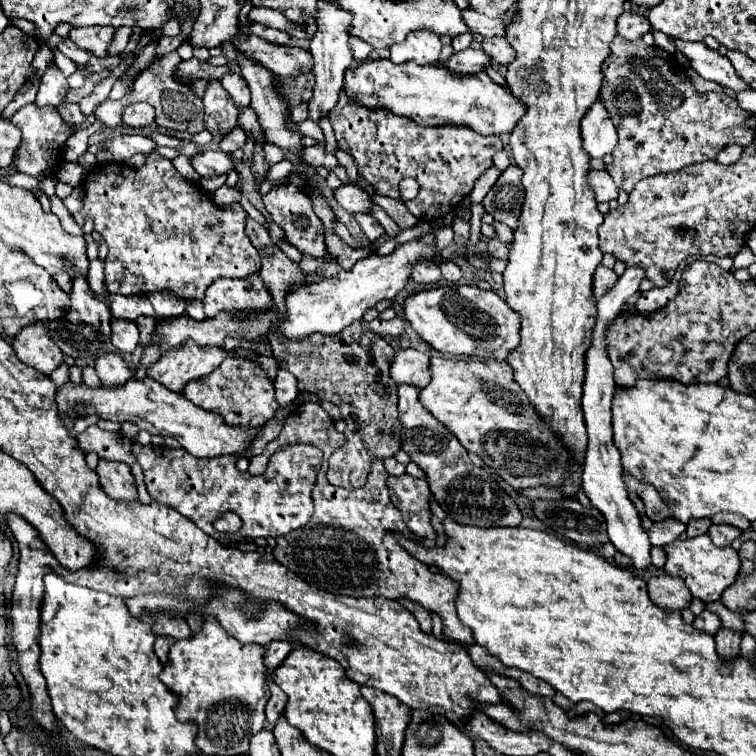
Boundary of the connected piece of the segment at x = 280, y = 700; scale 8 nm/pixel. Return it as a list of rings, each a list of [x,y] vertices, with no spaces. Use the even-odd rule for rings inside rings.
[[[268,675],[268,687],[270,687],[270,699],[268,699],[268,705],[266,705],[266,719],[270,723],[276,723],[278,715],[284,711],[284,705],[286,705],[286,695],[284,691],[274,683],[272,675]]]

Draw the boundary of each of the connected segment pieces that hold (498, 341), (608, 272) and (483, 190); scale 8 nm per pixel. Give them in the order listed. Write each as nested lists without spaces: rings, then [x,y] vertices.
[[[446,285],[418,291],[406,297],[404,315],[410,327],[444,355],[476,355],[482,359],[506,359],[508,351],[518,347],[518,315],[494,291],[482,291],[476,285]]]
[[[598,267],[594,273],[594,299],[598,301],[606,291],[610,291],[610,287],[614,287],[614,283],[618,281],[618,275],[612,269],[606,267]]]
[[[490,167],[484,175],[480,175],[480,177],[476,179],[474,189],[472,189],[472,193],[468,195],[468,199],[470,199],[472,203],[482,203],[482,199],[484,199],[486,193],[492,189],[492,185],[496,183],[498,177],[500,177],[500,171],[498,171],[496,167]]]

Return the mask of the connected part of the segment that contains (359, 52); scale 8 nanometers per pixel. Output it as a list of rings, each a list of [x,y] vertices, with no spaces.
[[[358,37],[350,39],[350,47],[354,47],[354,57],[356,59],[366,59],[370,55],[370,51],[372,51],[372,45],[362,41],[362,39],[358,39]]]

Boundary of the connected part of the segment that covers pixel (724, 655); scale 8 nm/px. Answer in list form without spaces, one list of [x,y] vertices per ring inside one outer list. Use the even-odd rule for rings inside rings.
[[[722,627],[722,631],[718,631],[714,639],[716,639],[716,651],[718,651],[720,659],[730,661],[740,655],[740,639],[742,639],[740,633],[734,633],[734,631]]]

